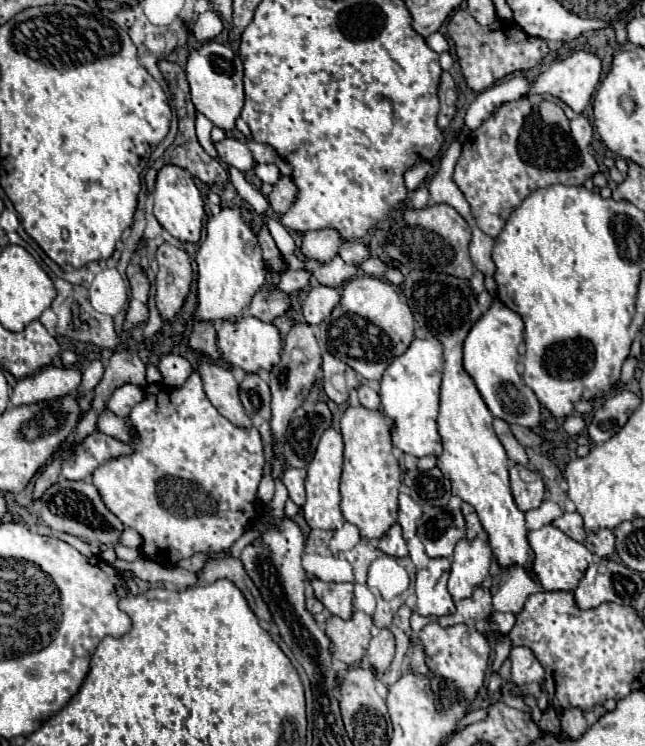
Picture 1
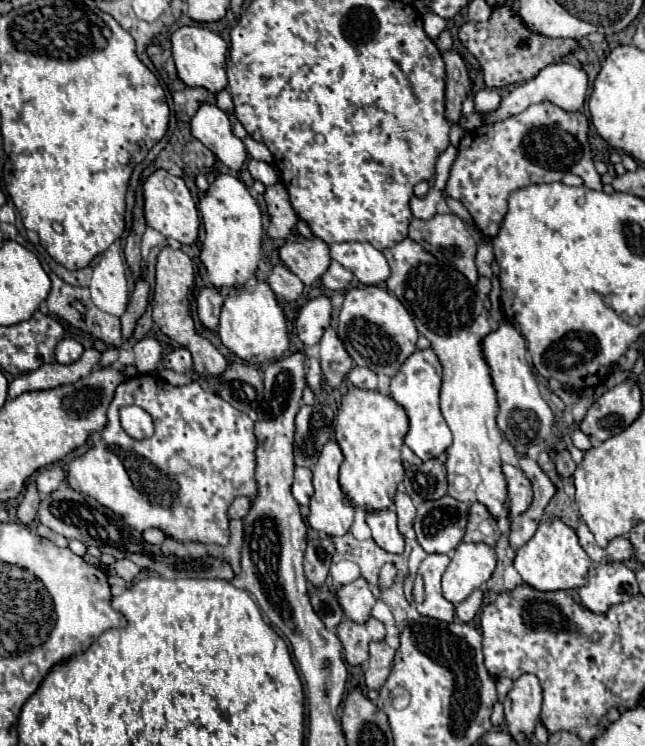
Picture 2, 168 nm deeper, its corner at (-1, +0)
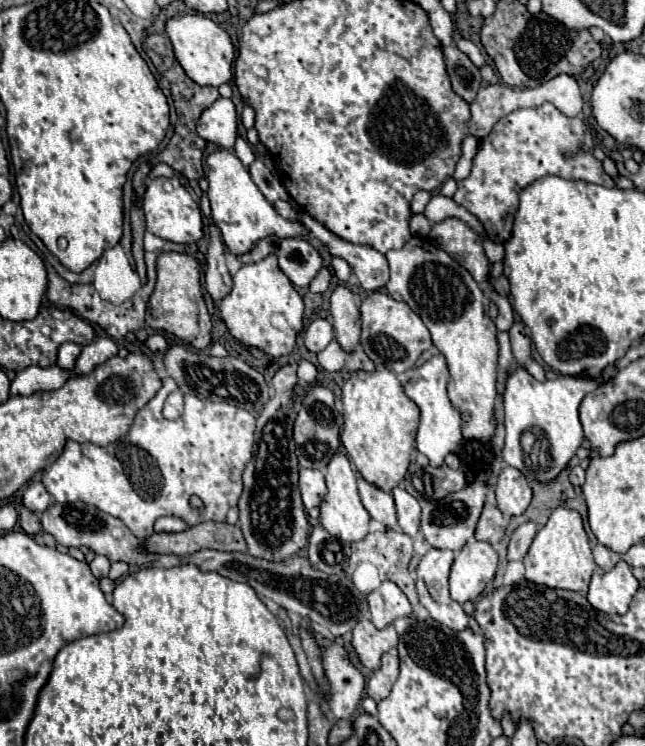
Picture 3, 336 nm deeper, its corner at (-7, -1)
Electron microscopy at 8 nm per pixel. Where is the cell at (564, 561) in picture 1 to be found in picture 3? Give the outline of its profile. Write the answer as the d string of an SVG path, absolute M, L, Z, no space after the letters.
M557 507L543 529L537 531L525 559L525 579L537 585L547 585L553 589L569 589L577 593L587 593L591 575L595 571L593 551L589 547L587 533L583 529L583 519L577 511L567 507Z

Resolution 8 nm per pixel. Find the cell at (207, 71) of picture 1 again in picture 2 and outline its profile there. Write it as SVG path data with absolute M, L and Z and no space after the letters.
M183 26L177 32L173 32L171 46L173 46L173 58L179 78L187 86L203 86L213 94L219 94L221 90L227 88L227 74L225 74L227 44L221 36L201 26Z

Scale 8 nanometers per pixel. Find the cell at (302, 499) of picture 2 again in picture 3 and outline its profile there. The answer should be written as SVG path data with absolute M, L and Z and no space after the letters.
M301 469L299 473L299 489L303 495L303 503L307 509L321 505L327 487L323 481L323 473L317 469Z

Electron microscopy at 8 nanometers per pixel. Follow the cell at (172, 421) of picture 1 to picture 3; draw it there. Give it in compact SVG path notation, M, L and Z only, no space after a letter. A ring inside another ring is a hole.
M163 375L161 391L137 413L135 423L129 429L127 437L117 439L107 447L65 441L61 457L53 461L43 471L43 477L41 477L53 501L55 503L83 501L83 503L95 505L103 513L109 513L121 519L131 529L131 533L139 539L149 537L149 533L153 533L153 523L163 515L181 517L187 525L197 525L201 521L225 521L227 511L237 505L243 491L241 473L251 457L255 417L249 411L237 409L229 403L213 403L213 401L199 399L195 395L185 395L183 417L177 421L167 421L161 409L163 409L165 397L173 391L177 391L177 383L169 375ZM191 495L197 495L203 501L203 509L191 507L189 503Z

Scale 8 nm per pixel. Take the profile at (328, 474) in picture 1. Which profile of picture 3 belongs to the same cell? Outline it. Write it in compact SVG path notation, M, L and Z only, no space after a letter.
M337 453L331 461L329 461L329 467L327 467L327 473L325 473L325 481L327 481L327 489L329 493L325 495L325 501L321 503L321 525L333 535L337 537L339 541L345 541L345 543L355 543L355 541L361 541L367 531L369 531L369 513L367 509L363 507L361 499L359 499L359 493L357 493L357 481L355 481L355 471L347 459L347 455L343 453Z

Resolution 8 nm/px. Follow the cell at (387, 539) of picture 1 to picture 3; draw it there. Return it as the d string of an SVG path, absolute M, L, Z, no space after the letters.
M357 475L357 485L359 485L361 501L369 511L369 515L387 527L397 525L397 513L395 513L395 503L391 493L377 489L375 485L369 485L361 475Z

